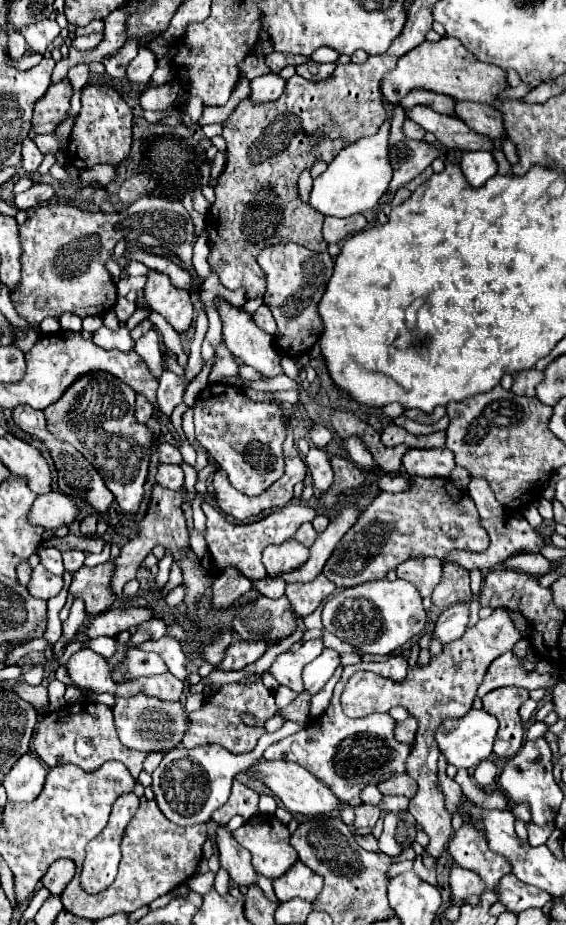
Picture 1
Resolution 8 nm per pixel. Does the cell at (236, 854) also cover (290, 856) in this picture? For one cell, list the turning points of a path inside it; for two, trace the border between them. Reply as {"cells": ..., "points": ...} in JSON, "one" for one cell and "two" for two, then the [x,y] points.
{"cells":"two","points":[[231,832],[231,836],[240,845],[242,845],[242,847],[245,847],[251,853],[251,862],[254,871],[256,871],[257,874]]}

